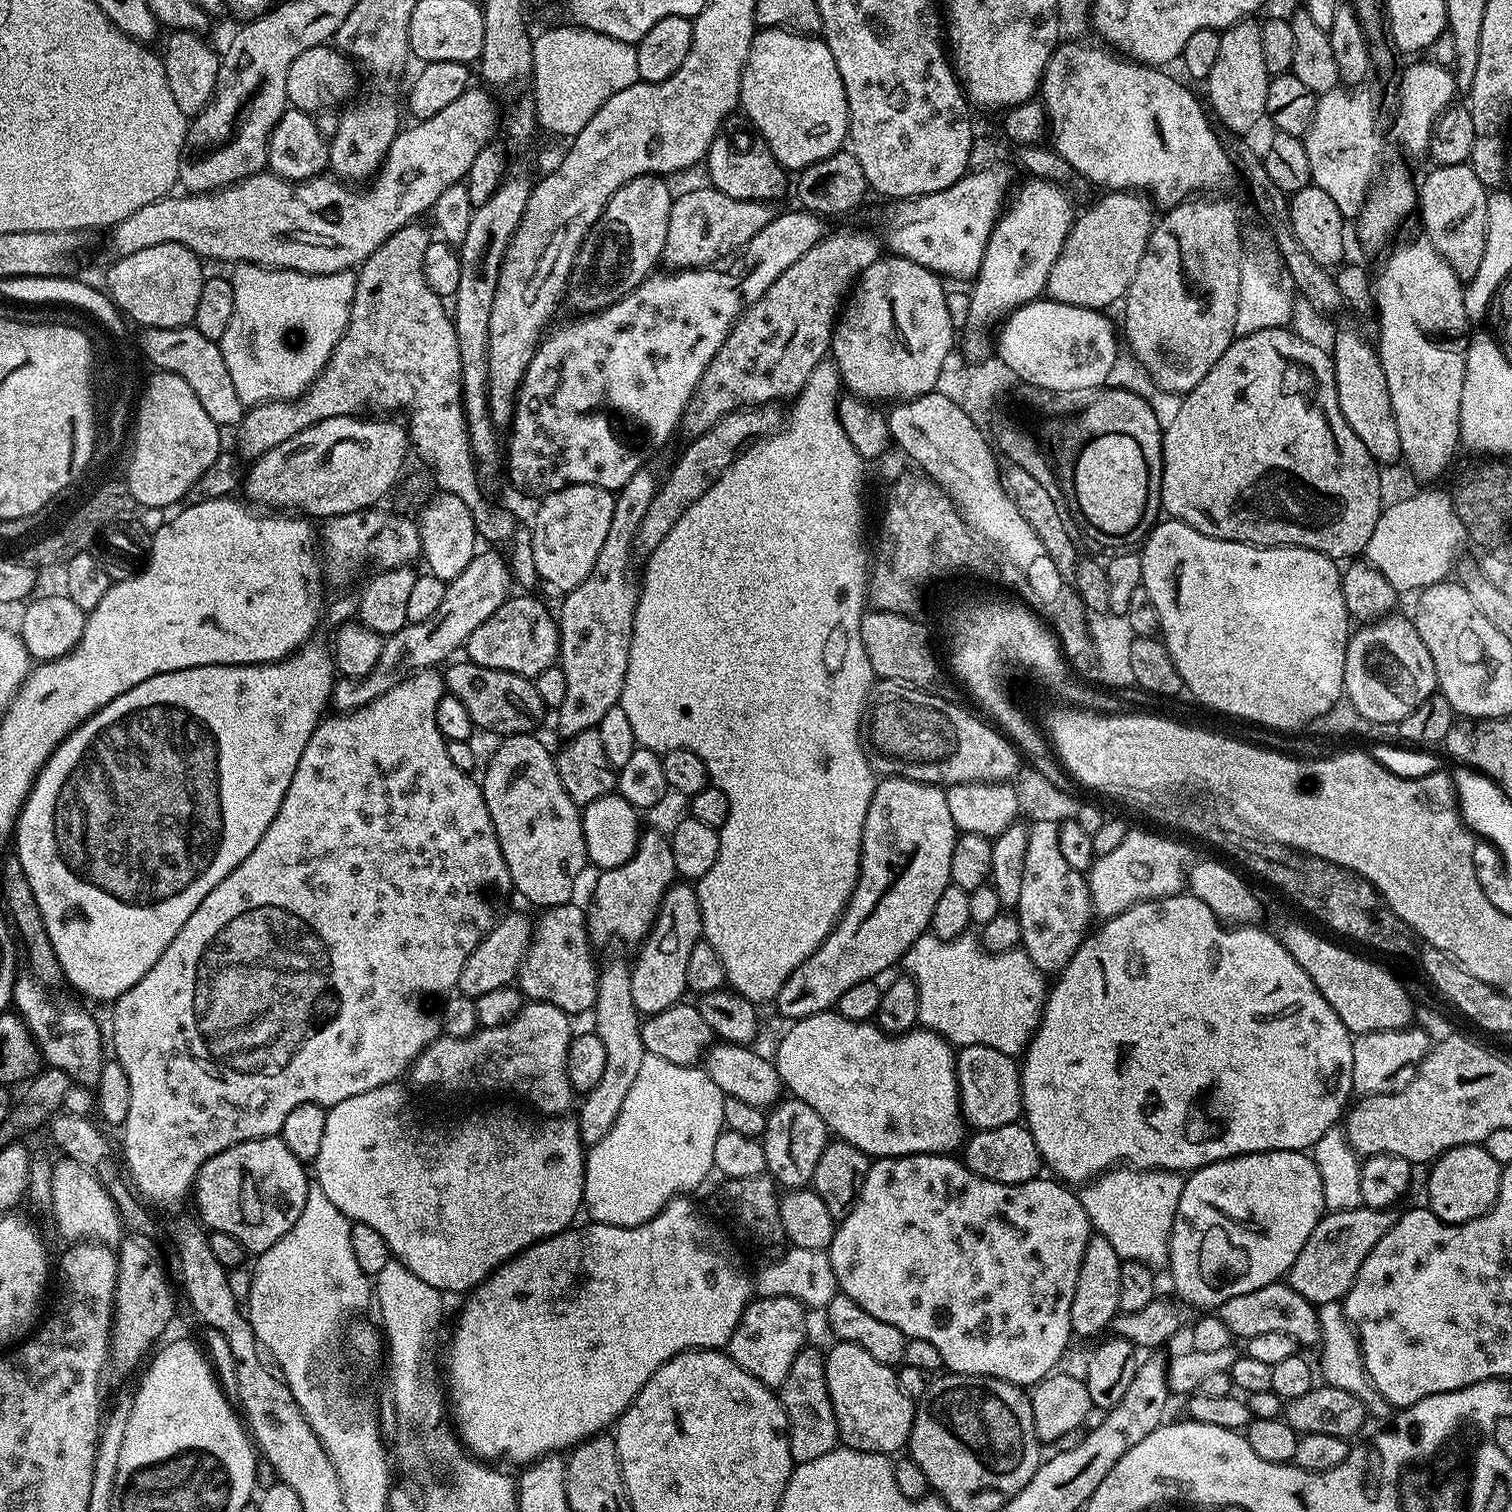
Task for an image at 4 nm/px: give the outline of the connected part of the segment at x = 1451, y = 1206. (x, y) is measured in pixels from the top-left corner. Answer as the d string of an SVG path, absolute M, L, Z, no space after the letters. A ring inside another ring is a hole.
M1483 1144L1454 1146L1437 1156L1428 1170L1428 1200L1426 1200L1426 1204L1442 1222L1465 1224L1467 1220L1486 1215L1496 1204L1500 1193L1502 1166L1498 1162L1494 1162L1494 1158L1490 1158L1490 1154Z

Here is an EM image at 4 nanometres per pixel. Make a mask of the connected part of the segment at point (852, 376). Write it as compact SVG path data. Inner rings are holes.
M895 254L875 260L860 275L836 321L830 349L831 359L836 359L834 367L839 379L851 395L869 402L903 402L935 389L942 362L946 362L946 358L954 352L954 329L950 322L950 310L946 310L948 292L940 283L942 280L937 273Z

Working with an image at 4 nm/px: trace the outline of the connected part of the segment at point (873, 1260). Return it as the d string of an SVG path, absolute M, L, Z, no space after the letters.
M952 1154L881 1156L869 1163L866 1182L856 1199L854 1210L850 1210L846 1219L839 1221L832 1239L830 1257L839 1291L858 1302L858 1306L862 1306L866 1314L874 1314L874 1318L890 1322L890 1326L898 1326L904 1336L932 1343L938 1349L938 1354L942 1354L944 1368L949 1373L958 1376L993 1376L995 1380L1005 1380L1011 1384L1035 1386L1057 1367L1055 1364L1063 1358L1064 1351L1068 1348L1068 1339L1073 1339L1070 1302L1074 1302L1078 1270L1084 1261L1088 1238L1093 1235L1094 1229L1088 1223L1088 1215L1079 1195L1059 1179L1037 1178L1021 1184L1003 1184L971 1172L963 1162L954 1157Z

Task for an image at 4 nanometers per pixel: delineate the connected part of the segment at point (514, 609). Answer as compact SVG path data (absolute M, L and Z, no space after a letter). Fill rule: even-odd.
M530 594L513 595L498 606L498 610L490 615L490 618L482 622L466 643L467 659L480 667L492 667L498 670L512 671L516 675L535 678L539 672L553 667L557 663L560 650L560 629L555 615L548 613L547 608L538 600L534 600Z

